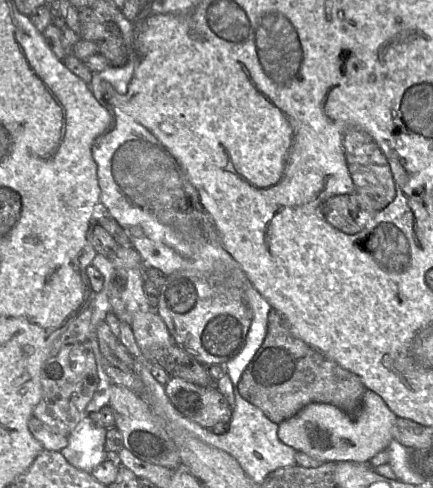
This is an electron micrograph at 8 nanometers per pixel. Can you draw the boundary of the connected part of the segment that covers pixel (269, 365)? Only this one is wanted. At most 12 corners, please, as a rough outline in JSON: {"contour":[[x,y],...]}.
{"contour":[[268,314],[243,372],[244,399],[277,424],[310,403],[350,416],[359,376]]}

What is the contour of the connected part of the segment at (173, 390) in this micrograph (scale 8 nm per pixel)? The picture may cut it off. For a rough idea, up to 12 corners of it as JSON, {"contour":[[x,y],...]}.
{"contour":[[170,377],[177,411],[205,428],[229,423],[232,408],[213,382]]}

